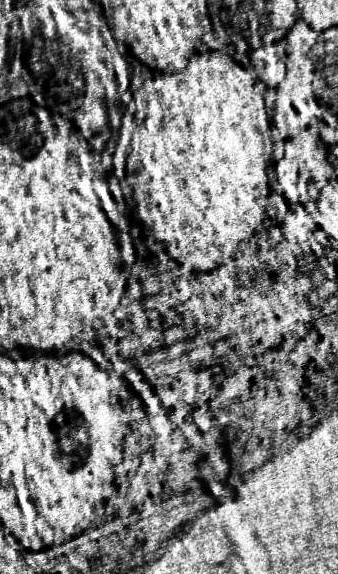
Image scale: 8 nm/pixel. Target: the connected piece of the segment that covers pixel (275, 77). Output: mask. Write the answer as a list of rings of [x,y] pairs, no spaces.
[[[280,42],[262,46],[258,50],[250,52],[250,64],[262,78],[262,82],[270,88],[276,88],[284,78],[284,62],[286,62],[286,50]]]

